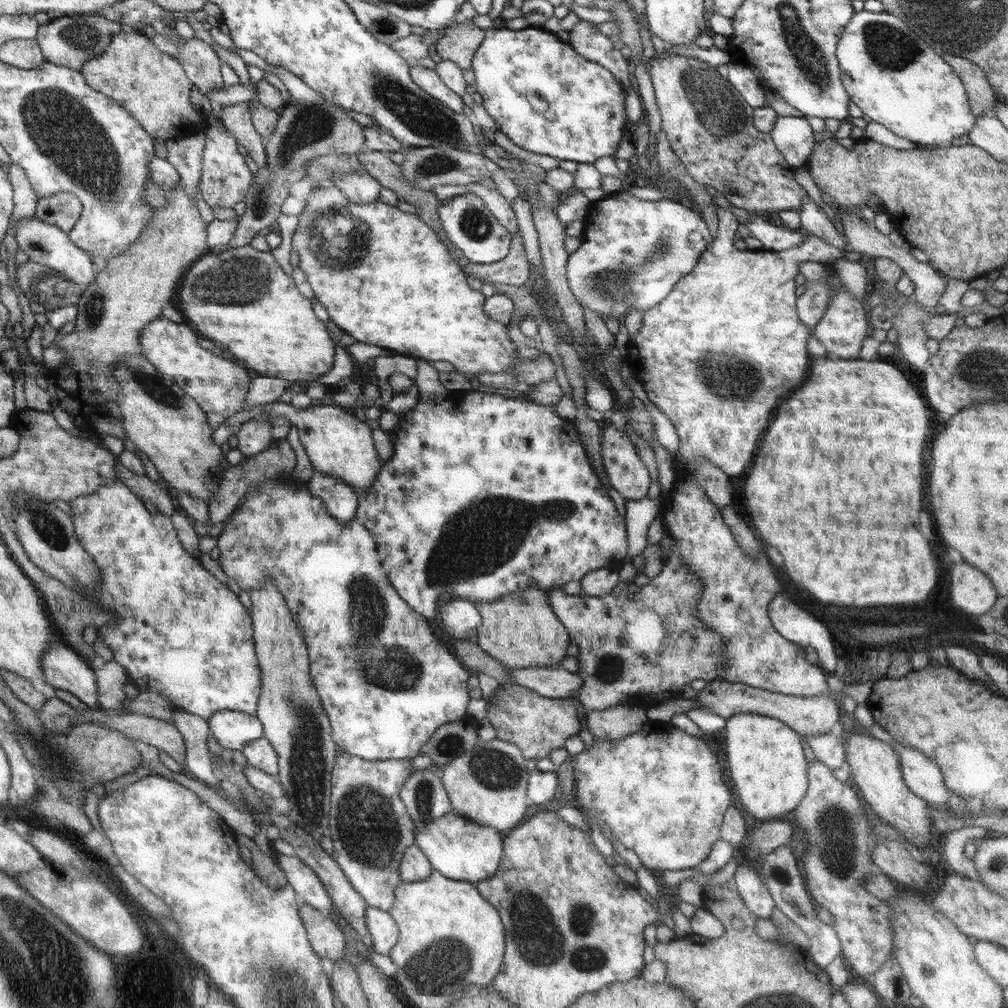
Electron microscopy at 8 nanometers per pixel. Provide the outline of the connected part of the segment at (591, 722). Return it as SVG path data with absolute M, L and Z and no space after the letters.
M614 706L588 712L586 726L596 739L615 741L628 736L648 722L645 707Z

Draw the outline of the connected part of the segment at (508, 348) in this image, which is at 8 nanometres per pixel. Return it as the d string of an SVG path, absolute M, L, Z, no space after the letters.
M313 187L306 194L306 205L301 214L299 214L300 223L296 232L292 234L292 252L298 254L300 260L299 267L306 275L310 286L315 294L318 302L327 310L329 320L334 322L343 332L347 332L356 338L357 341L364 344L373 344L390 351L395 354L410 356L418 359L426 359L439 361L443 360L451 362L456 368L456 372L471 377L480 374L502 374L502 372L510 372L516 363L525 361L526 358L519 356L517 352L518 346L508 338L506 324L494 322L486 312L483 311L483 304L487 298L482 296L482 291L472 290L466 284L466 274L462 272L462 268L458 266L458 262L454 260L454 256L448 252L448 248L442 244L440 237L427 225L425 221L416 218L415 214L398 210L397 205L386 204L384 201L376 201L368 204L356 204L349 199L346 193L343 193L338 187Z

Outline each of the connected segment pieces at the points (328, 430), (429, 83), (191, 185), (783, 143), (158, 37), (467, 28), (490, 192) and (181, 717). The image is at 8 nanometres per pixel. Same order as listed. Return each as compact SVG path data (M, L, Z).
M276 401L270 405L252 406L250 410L244 410L234 413L224 424L239 429L242 423L260 417L267 412L272 418L284 416L290 420L291 424L296 426L300 442L307 452L314 470L320 471L344 482L355 488L358 496L363 497L365 492L371 487L379 474L384 460L380 460L374 446L372 430L360 422L356 416L348 414L346 408L338 405L323 405L315 402L311 406L300 409L291 403Z
M412 64L410 69L411 76L416 84L419 84L424 92L430 93L430 96L435 97L440 104L446 105L447 108L460 114L468 112L459 94L450 90L435 70L417 64Z
M206 130L186 138L166 141L167 162L178 172L181 183L188 184L188 192L195 196L202 175L202 152Z
M778 115L774 129L769 134L777 146L776 150L792 169L807 165L815 144L815 132L809 119Z
M156 33L153 37L155 44L170 56L175 56L176 60L179 60L183 67L186 69L188 76L194 81L196 89L203 94L216 92L223 84L222 77L219 73L220 60L216 51L212 49L206 41L203 41L199 37L183 40L181 45L177 45L174 41L170 40L168 36L162 33Z
M470 20L457 22L444 29L435 43L436 50L442 59L455 62L460 68L470 69L474 53L484 37L485 30Z
M472 183L466 185L466 188L472 194L479 196L487 204L487 207L491 208L491 211L499 219L500 224L503 224L504 228L508 229L508 232L521 234L512 205L498 189L490 189L481 183Z
M184 711L174 712L173 723L185 738L185 772L211 787L220 787L220 781L215 777L212 754L206 745L206 738L210 733L208 721Z

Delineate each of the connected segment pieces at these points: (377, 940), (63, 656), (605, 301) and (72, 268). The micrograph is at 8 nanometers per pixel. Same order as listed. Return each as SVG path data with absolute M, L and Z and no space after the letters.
M368 907L365 910L365 923L371 936L375 957L388 955L399 937L399 926L394 917L389 912Z
M54 642L41 656L43 680L48 686L66 690L89 708L100 709L95 671L78 652L63 642Z
M624 190L610 194L605 198L601 198L599 201L592 201L587 216L584 218L584 223L584 231L580 236L581 245L578 247L578 250L569 254L567 260L567 279L569 287L574 293L574 296L579 300L579 303L582 306L594 310L594 312L598 312L601 318L602 316L611 314L614 318L621 320L633 308L644 312L647 308L655 307L656 304L661 303L671 294L671 290L675 287L676 281L680 280L683 276L686 276L689 272L692 272L692 269L699 261L700 255L709 247L709 244L713 242L713 238L708 230L705 220L700 212L694 207L685 204L683 205L682 203L675 201L669 201L668 199L656 202L641 200L629 195L628 192L625 192Z
M37 216L16 220L14 238L22 257L49 266L54 271L65 275L66 280L87 287L96 276L92 268L91 254L78 248L64 230L42 222Z

